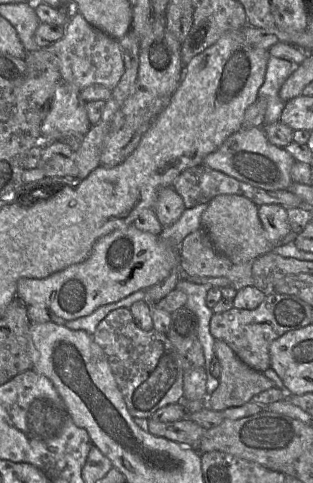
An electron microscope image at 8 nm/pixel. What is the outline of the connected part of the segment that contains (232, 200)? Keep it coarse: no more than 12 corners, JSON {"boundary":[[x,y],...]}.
{"boundary":[[218,195],[201,215],[214,249],[235,264],[279,246],[258,206]]}

